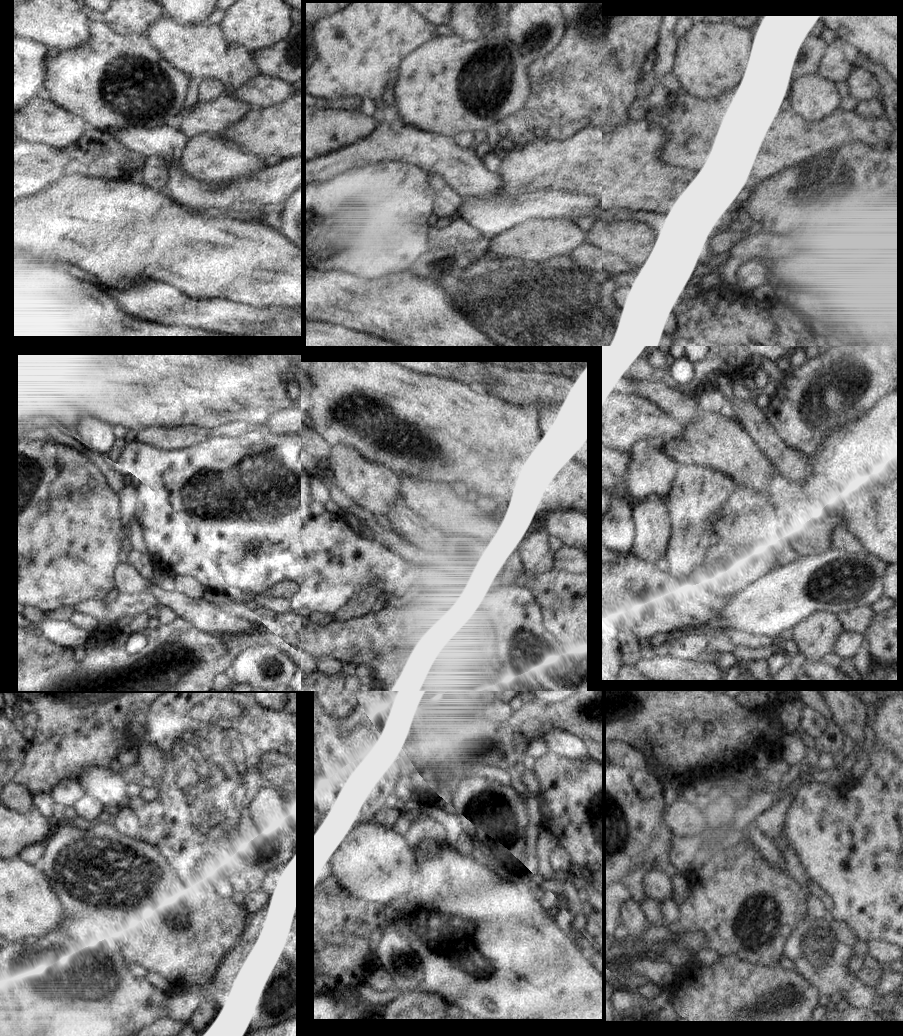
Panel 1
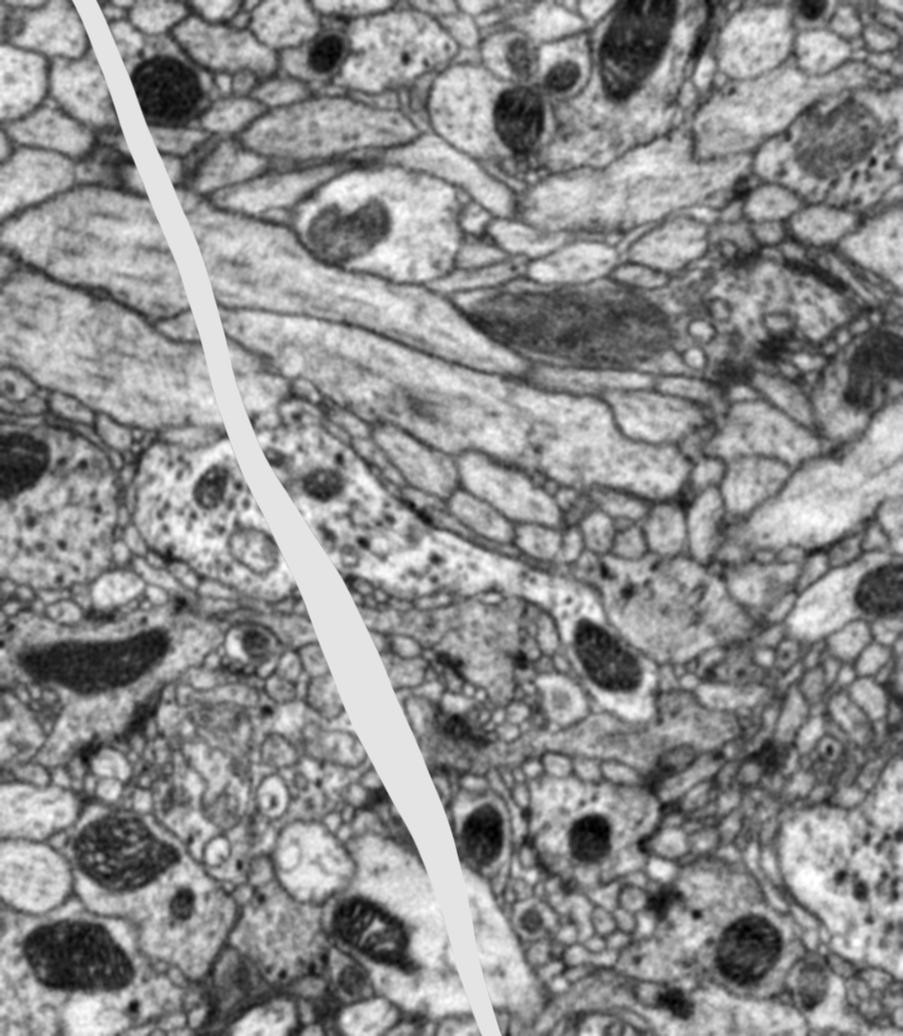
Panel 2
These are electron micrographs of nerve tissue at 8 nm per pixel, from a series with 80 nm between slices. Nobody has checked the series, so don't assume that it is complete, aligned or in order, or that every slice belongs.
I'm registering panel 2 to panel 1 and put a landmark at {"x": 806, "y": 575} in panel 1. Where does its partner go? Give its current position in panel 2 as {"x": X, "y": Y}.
{"x": 846, "y": 584}

